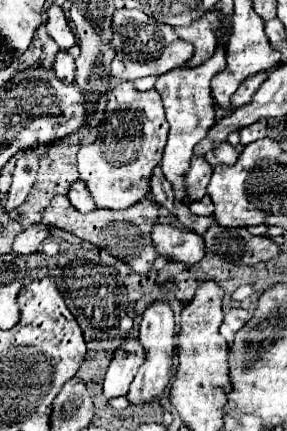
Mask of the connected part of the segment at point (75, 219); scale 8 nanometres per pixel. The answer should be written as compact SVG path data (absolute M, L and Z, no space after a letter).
M55 196L51 204L43 210L43 222L49 226L57 226L61 230L67 230L91 244L95 244L101 250L107 250L111 256L125 262L133 272L147 274L153 268L153 262L157 258L157 252L151 242L151 230L159 216L159 204L153 198L141 200L141 204L133 204L127 210L113 212L107 208L95 208L93 212L79 212L71 206L67 196Z

